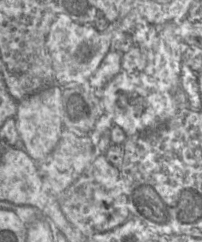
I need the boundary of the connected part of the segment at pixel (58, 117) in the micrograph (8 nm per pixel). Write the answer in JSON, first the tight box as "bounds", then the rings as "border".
{"bounds":[16,85,63,161],"border":[[[52,85],[18,102],[16,130],[25,152],[35,161],[44,160],[56,147],[63,130],[62,88]]]}

